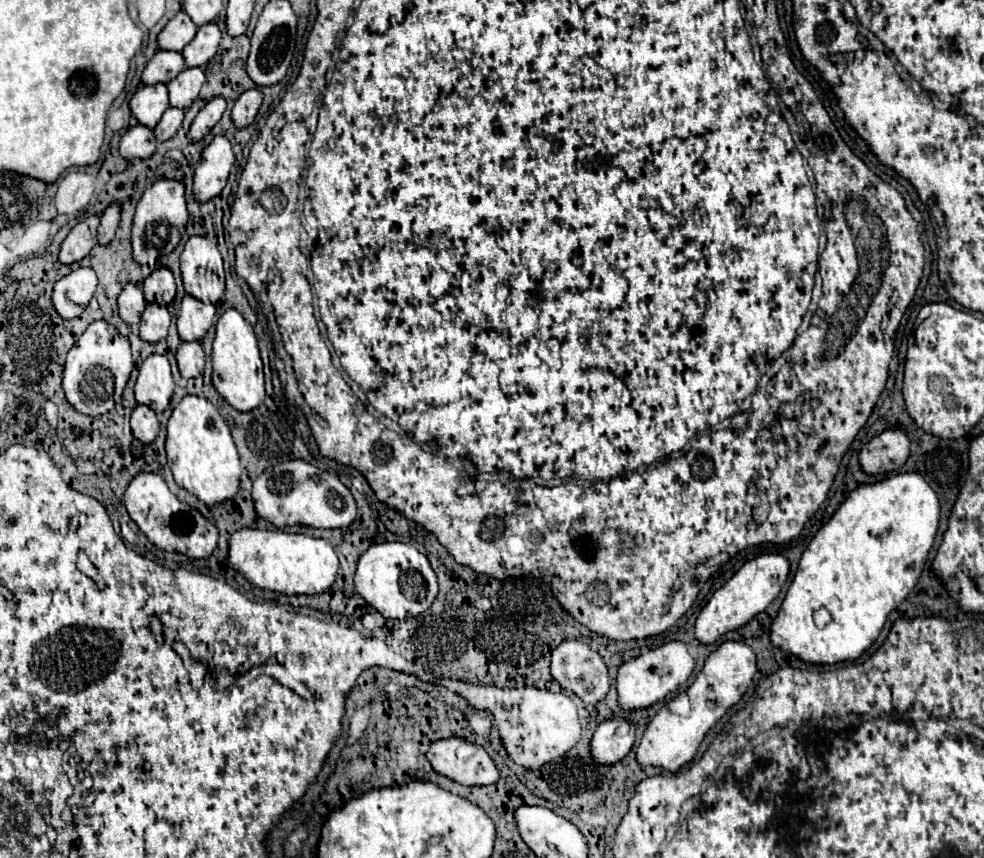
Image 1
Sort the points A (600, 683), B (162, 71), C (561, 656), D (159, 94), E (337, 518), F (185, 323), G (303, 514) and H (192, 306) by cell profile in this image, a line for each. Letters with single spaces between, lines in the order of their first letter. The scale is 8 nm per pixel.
A C
B
D
E G
F H

